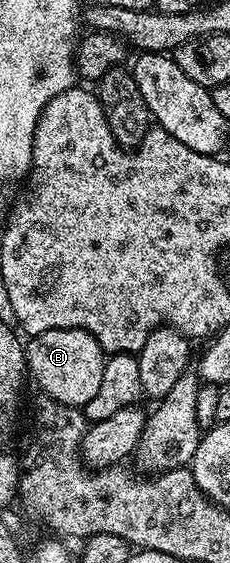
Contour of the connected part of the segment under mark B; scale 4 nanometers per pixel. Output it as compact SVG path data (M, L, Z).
M48 330L28 341L27 370L46 399L66 408L84 408L87 400L99 392L107 355L95 336L85 330Z

